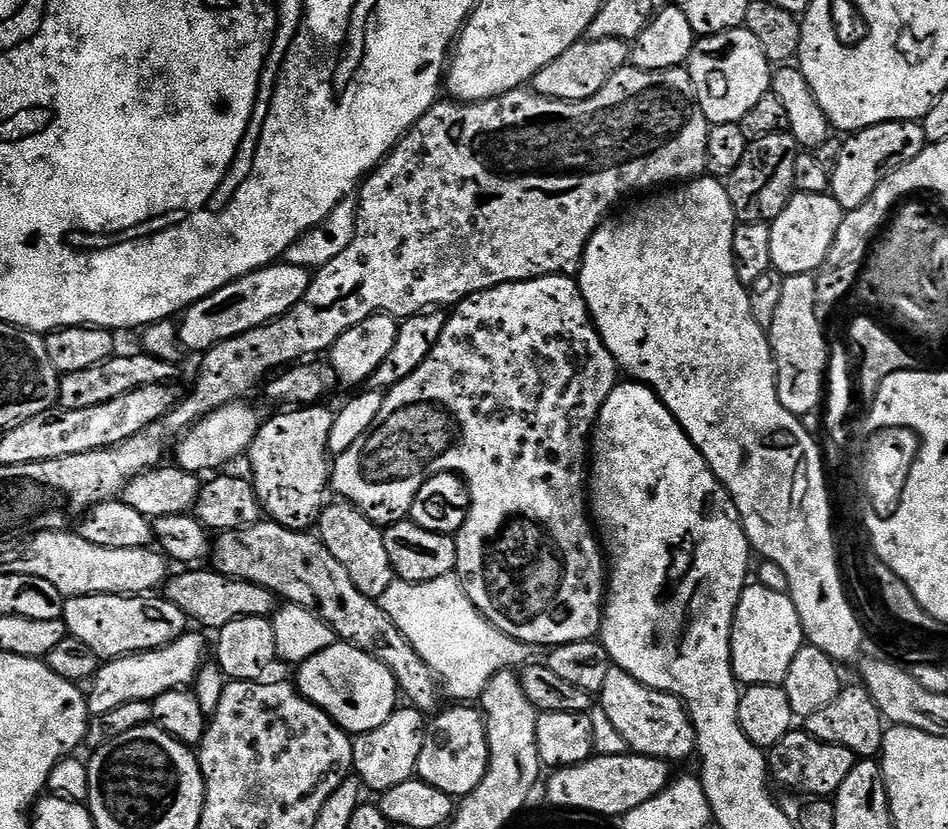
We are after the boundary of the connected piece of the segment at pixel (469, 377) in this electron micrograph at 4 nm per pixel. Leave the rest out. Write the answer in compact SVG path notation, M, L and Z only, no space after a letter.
M571 275L539 276L536 280L519 280L513 284L499 284L485 292L467 296L451 309L445 319L444 329L430 354L407 376L387 389L382 410L376 420L350 450L339 453L330 468L330 488L339 499L347 500L359 512L366 514L376 524L387 526L405 519L419 488L434 475L443 472L456 473L468 488L470 506L465 524L455 535L456 577L466 590L470 602L491 624L498 626L502 636L520 640L525 646L541 644L544 650L551 650L557 644L591 640L599 633L600 621L604 619L606 599L606 557L590 519L590 500L586 495L586 481L590 476L590 441L596 427L596 419L608 395L618 383L616 359L606 350L598 334L579 283Z

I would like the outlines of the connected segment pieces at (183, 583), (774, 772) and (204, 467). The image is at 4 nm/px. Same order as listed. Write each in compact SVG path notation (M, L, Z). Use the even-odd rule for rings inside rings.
M180 570L177 576L175 573L163 585L162 592L166 599L178 606L178 610L184 612L193 625L201 624L196 625L201 629L219 630L238 618L268 618L278 607L278 597L254 582L235 580L215 570L196 571L200 570Z
M793 730L788 732L767 753L768 770L773 781L776 780L784 788L792 792L801 792L804 798L832 798L850 778L850 770L858 763L858 758L846 746L834 746L830 742L822 742L809 732Z
M248 402L226 404L206 414L197 424L192 425L175 441L175 463L185 468L187 472L205 474L204 472L211 473L213 470L223 469L220 467L230 463L235 456L243 457L262 423L262 416L259 416L250 405L244 403ZM211 468L216 469L211 470Z

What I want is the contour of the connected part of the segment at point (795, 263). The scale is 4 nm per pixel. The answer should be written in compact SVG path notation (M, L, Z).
M796 192L792 200L770 224L770 258L772 268L784 277L794 274L812 274L828 264L834 234L842 226L845 210L831 194Z

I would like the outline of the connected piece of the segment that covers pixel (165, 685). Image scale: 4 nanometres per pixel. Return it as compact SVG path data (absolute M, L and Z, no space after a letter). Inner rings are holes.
M191 632L161 648L133 652L130 656L120 656L116 660L101 663L91 685L92 693L89 691L86 696L89 717L110 714L110 710L118 710L118 706L126 706L126 702L151 702L167 692L187 689L195 681L201 664L206 660L204 640L199 636L201 633Z

